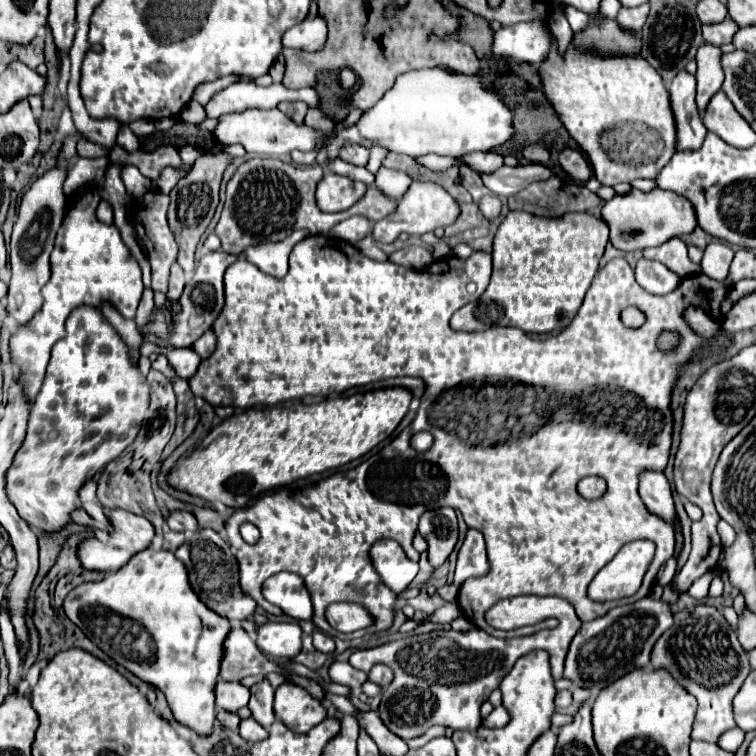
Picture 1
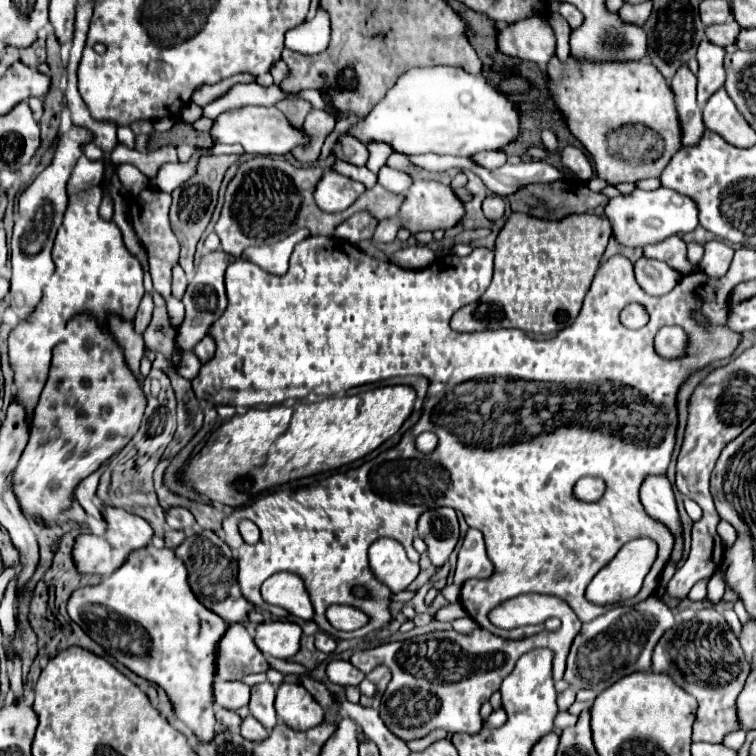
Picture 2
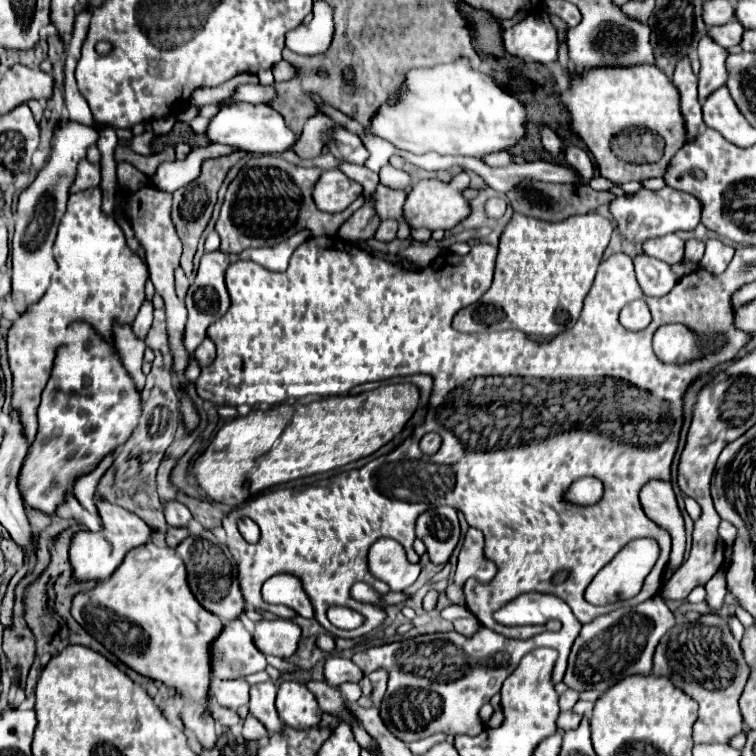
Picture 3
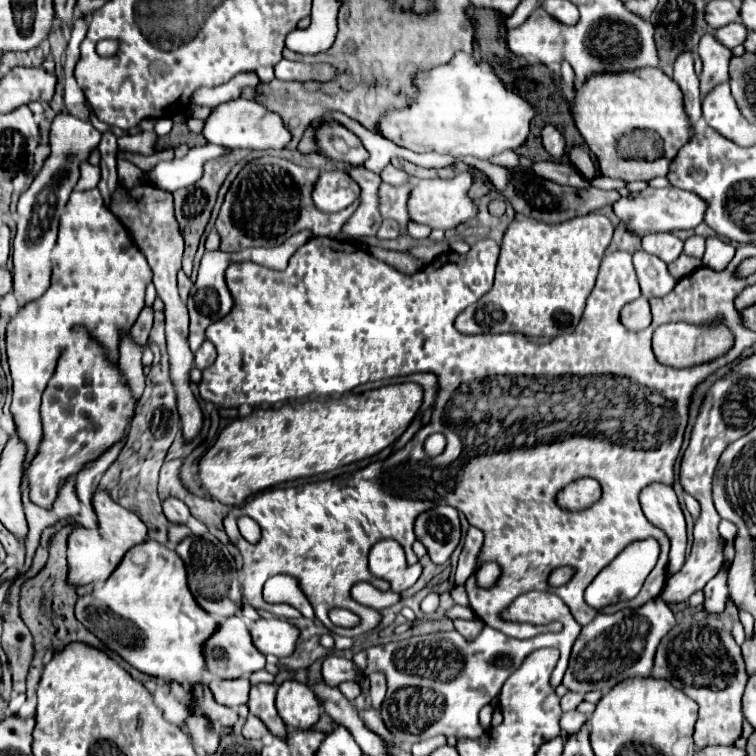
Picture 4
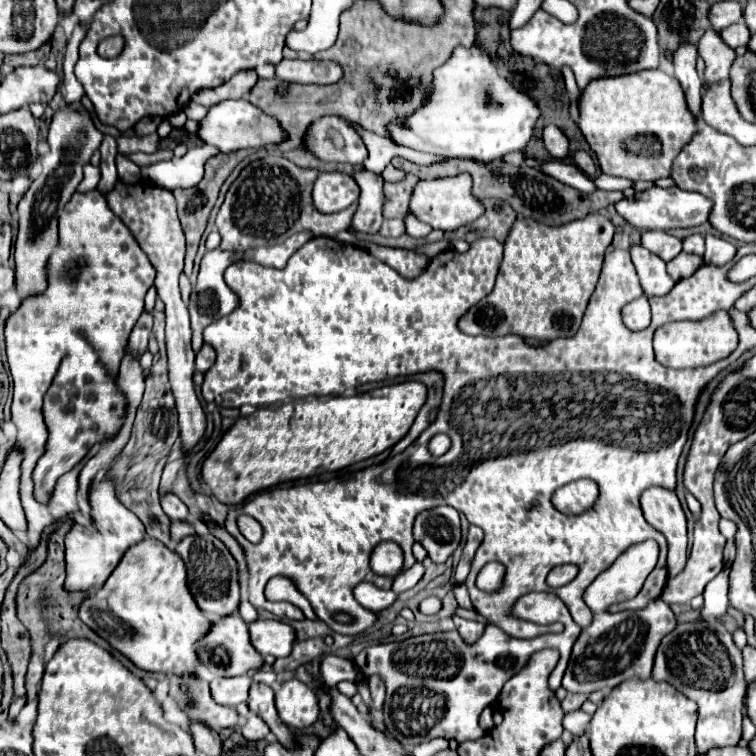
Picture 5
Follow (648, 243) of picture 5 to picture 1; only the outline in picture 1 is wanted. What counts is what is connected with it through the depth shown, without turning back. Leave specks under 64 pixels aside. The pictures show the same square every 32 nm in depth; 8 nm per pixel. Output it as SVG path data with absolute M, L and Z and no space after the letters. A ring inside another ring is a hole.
M676 238L676 240L668 240L656 248L648 248L644 250L644 258L646 260L658 260L662 262L668 270L672 270L680 280L684 278L701 273L701 267L698 264L693 263L688 258L688 252L686 252L686 244Z

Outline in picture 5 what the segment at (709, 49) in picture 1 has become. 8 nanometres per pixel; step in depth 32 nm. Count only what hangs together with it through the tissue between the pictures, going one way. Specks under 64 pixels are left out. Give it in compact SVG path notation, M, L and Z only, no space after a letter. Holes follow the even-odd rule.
M708 30L698 44L698 54L704 58L706 62L706 70L704 70L704 86L708 84L716 84L720 80L728 80L728 70L732 66L732 60L736 58L734 50L728 48L720 36L716 36L716 30Z

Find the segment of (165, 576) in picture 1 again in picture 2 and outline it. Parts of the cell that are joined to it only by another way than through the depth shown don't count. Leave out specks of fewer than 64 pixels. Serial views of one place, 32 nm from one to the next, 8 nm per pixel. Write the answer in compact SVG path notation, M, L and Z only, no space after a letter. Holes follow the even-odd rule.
M148 544L142 550L136 550L128 556L120 570L102 578L100 584L84 586L72 592L66 604L68 616L110 656L114 656L122 666L138 674L140 678L154 682L160 686L178 716L200 740L212 740L214 736L214 694L212 684L216 676L216 660L218 660L218 644L228 630L228 622L216 616L212 610L204 608L200 600L196 600L194 592L188 586L188 576L184 562L176 558L176 554L168 548L154 548ZM146 632L148 640L136 640L138 634Z

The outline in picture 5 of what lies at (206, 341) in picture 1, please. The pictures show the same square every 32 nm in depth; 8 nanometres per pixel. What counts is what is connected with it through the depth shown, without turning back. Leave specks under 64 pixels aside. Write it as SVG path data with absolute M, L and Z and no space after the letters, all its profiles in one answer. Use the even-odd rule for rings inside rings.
M204 344L204 346L200 348L200 352L196 354L196 370L206 372L206 370L214 364L214 360L216 360L214 348L212 348L210 344Z

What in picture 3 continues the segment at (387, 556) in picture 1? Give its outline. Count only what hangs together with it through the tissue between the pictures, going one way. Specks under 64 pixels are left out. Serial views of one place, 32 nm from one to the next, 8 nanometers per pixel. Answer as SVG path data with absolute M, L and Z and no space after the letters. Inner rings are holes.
M380 538L380 540L376 540L376 542L370 546L368 562L370 562L370 572L372 572L378 580L386 582L392 592L404 592L404 590L418 578L418 574L420 574L420 564L408 562L404 548L402 548L396 540L392 540L392 538Z

